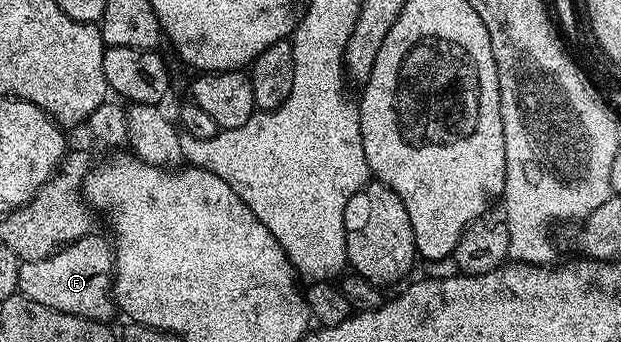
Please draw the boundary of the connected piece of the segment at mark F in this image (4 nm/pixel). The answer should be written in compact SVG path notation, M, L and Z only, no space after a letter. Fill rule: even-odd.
M97 232L61 246L55 254L44 256L44 260L18 263L17 293L28 300L36 300L36 304L44 304L44 308L97 322L109 323L110 317L116 314L113 285L114 248L109 237L101 238Z

